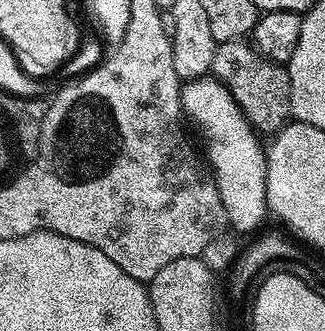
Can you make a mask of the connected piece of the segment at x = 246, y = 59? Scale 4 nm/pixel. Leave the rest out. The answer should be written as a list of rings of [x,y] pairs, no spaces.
[[[229,40],[216,45],[211,74],[222,82],[260,135],[274,135],[287,125],[291,118],[291,81],[286,65],[270,62],[250,41]]]

